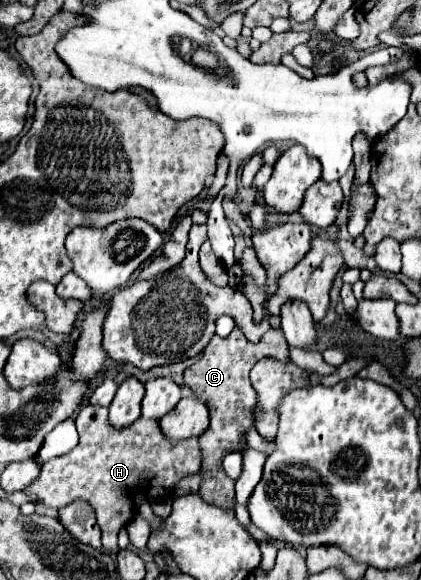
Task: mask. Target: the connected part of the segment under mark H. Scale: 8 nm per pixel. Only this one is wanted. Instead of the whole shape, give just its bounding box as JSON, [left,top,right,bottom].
[24,405,200,551]

